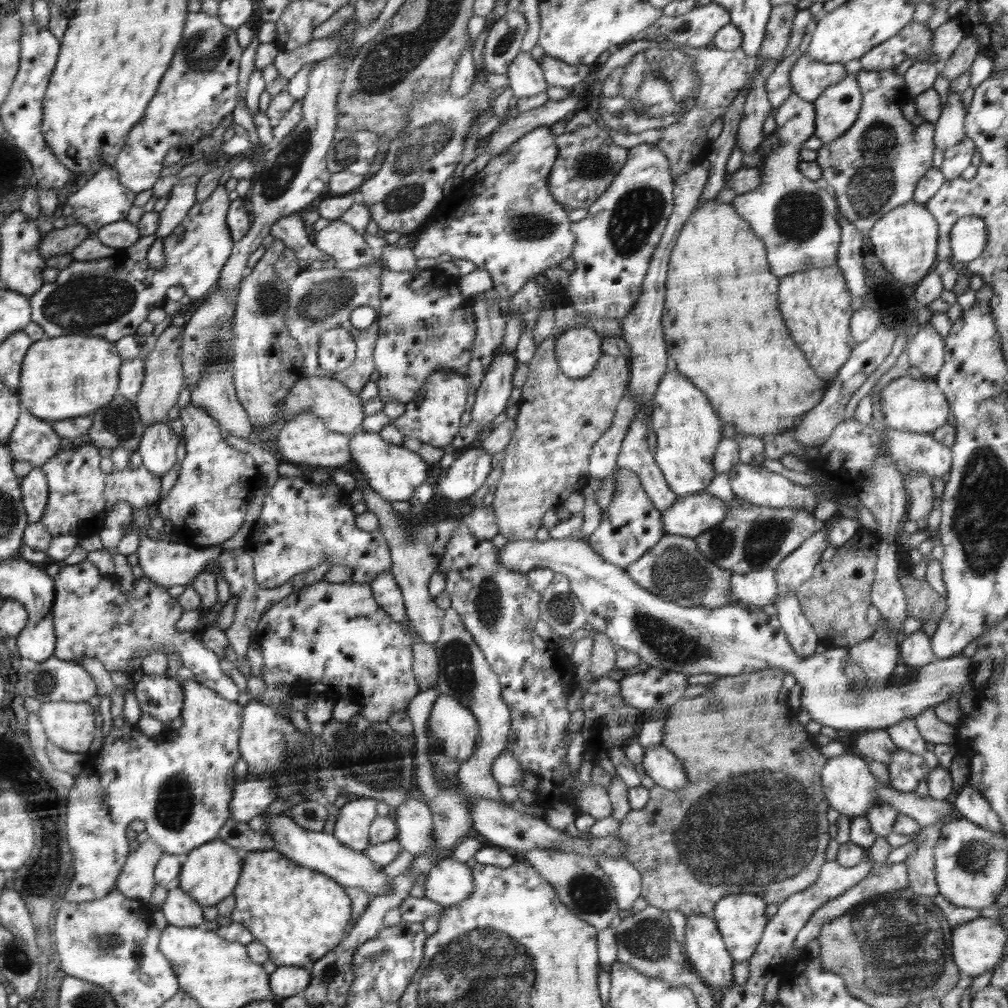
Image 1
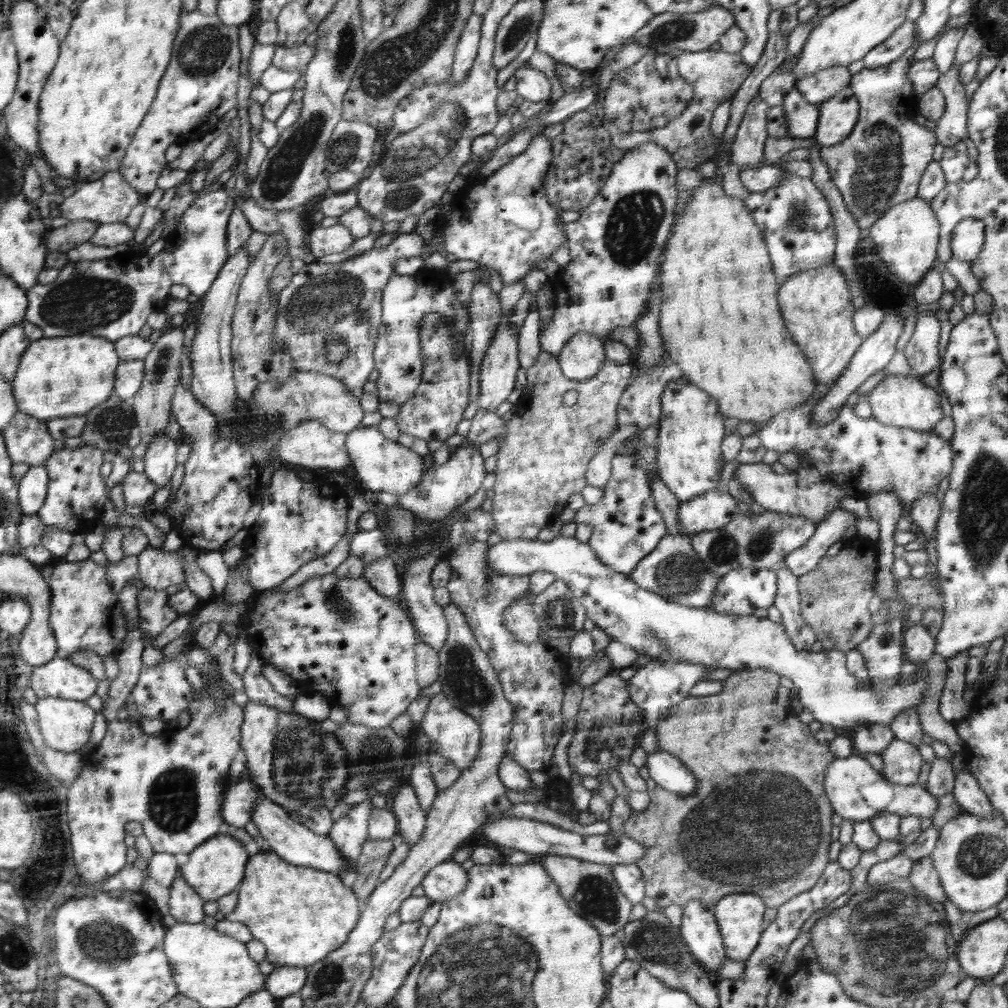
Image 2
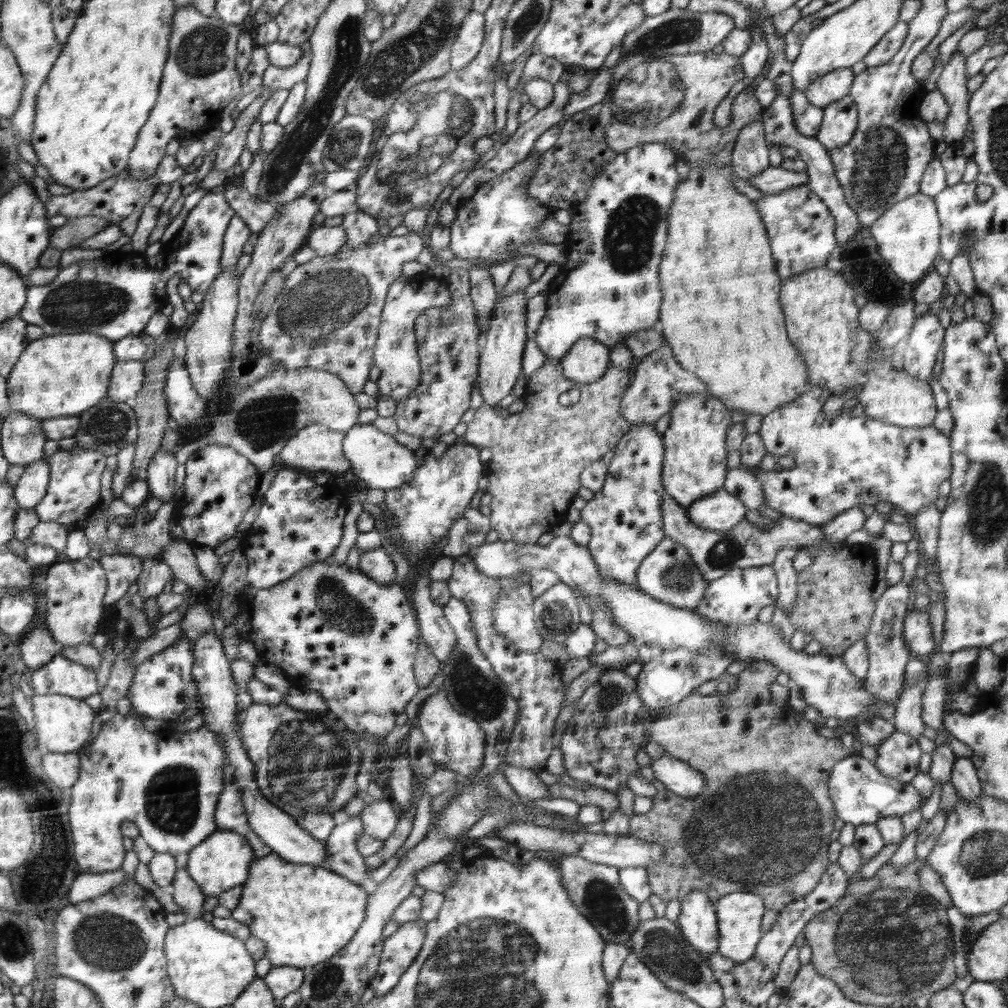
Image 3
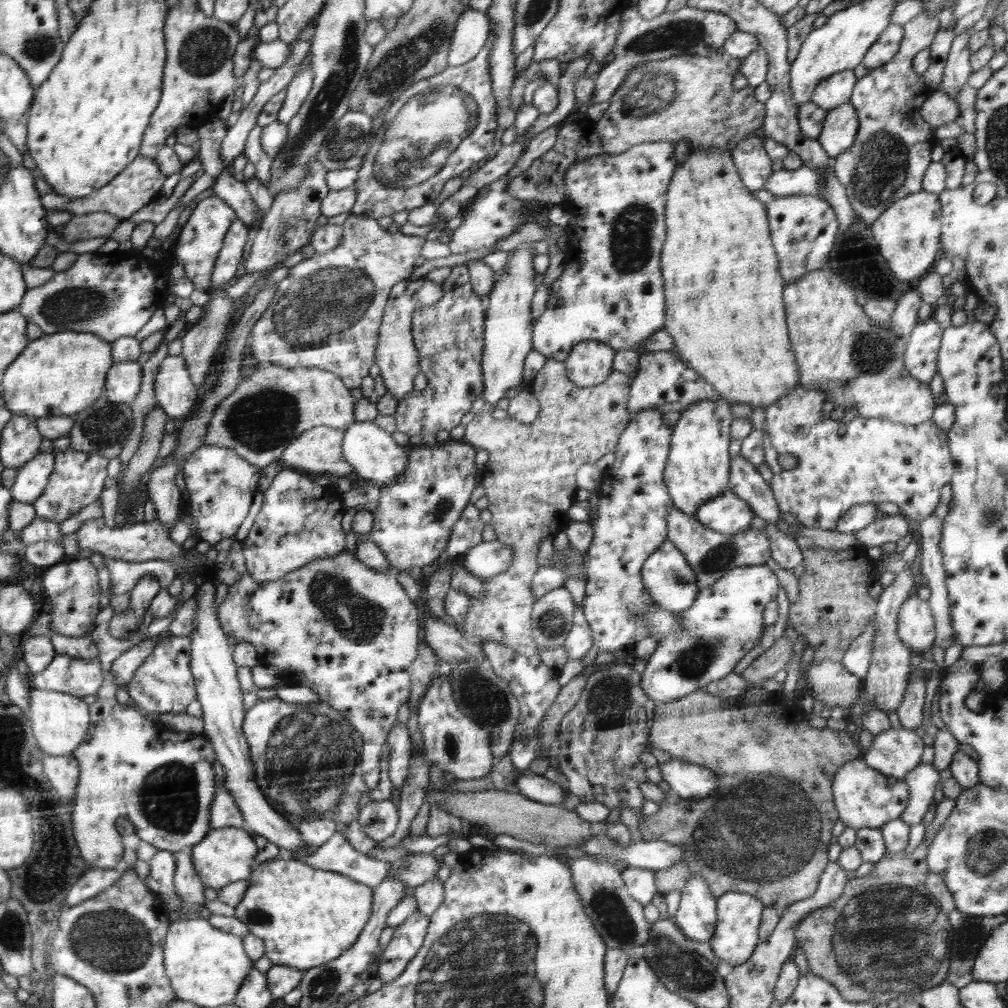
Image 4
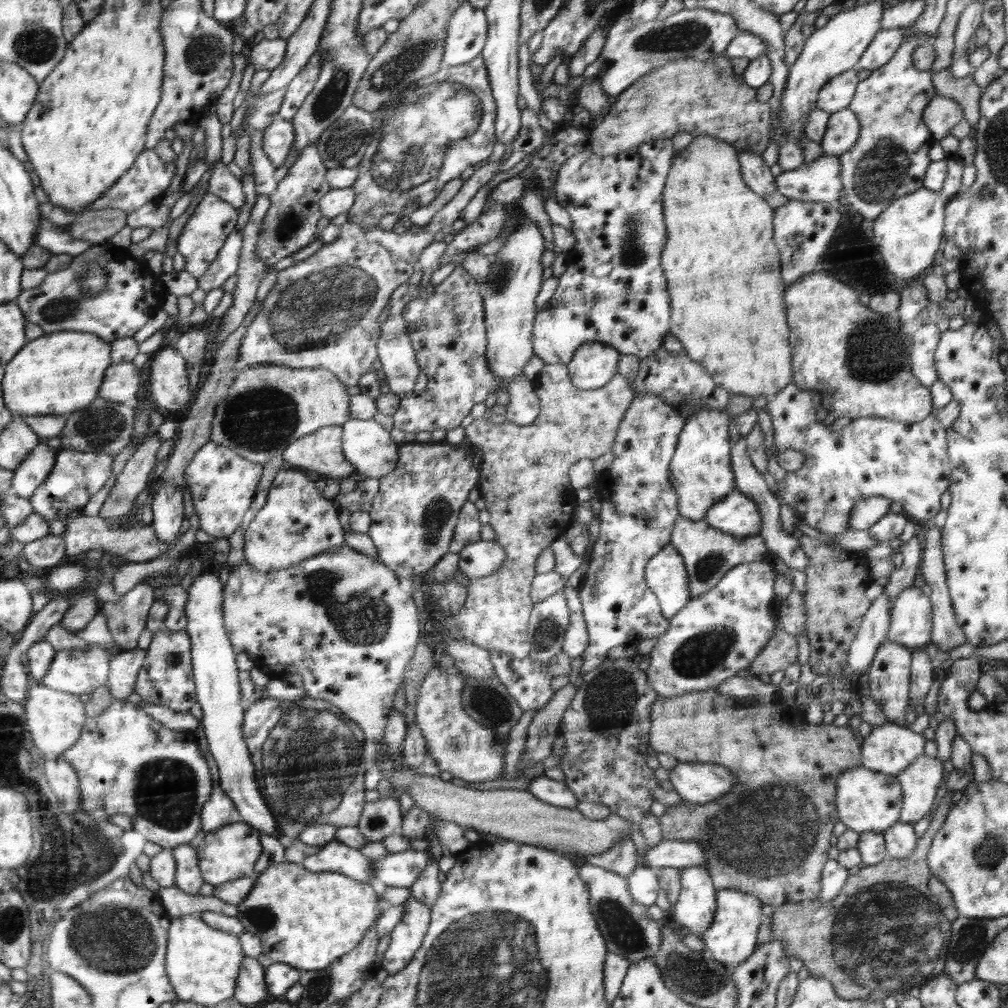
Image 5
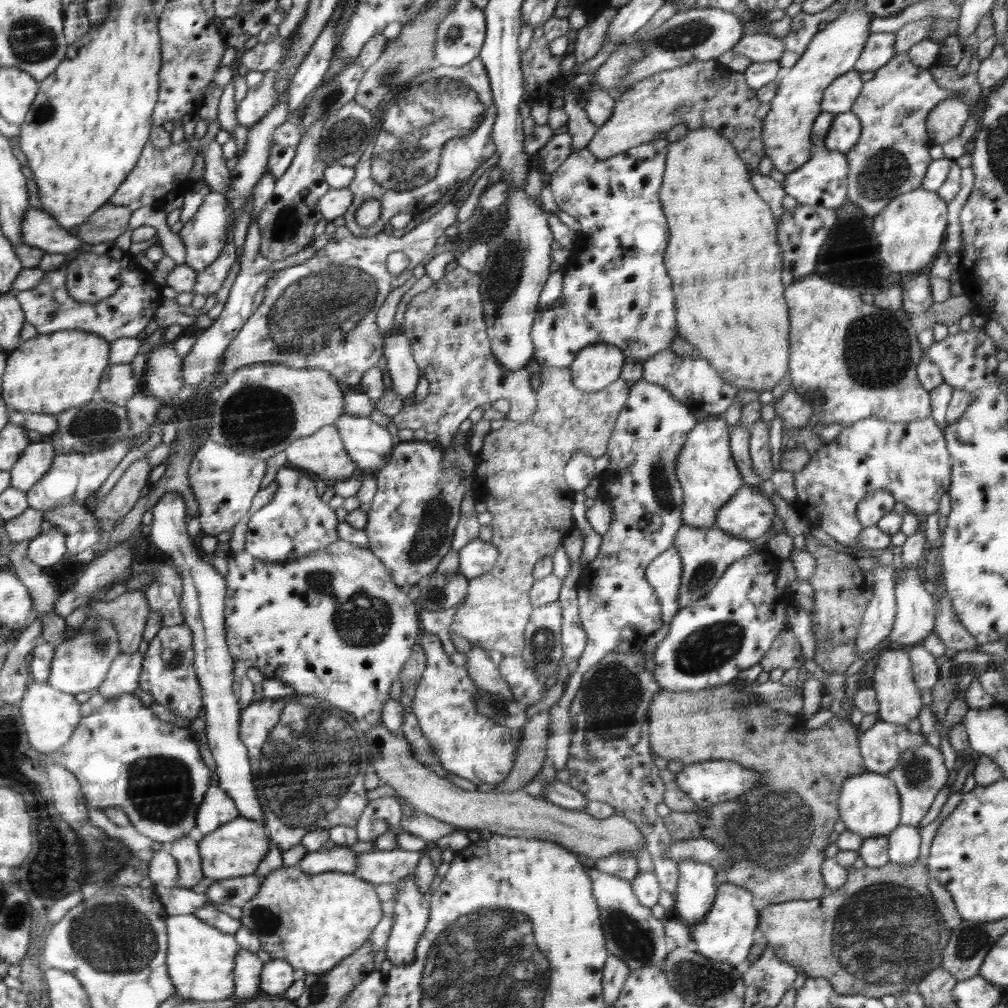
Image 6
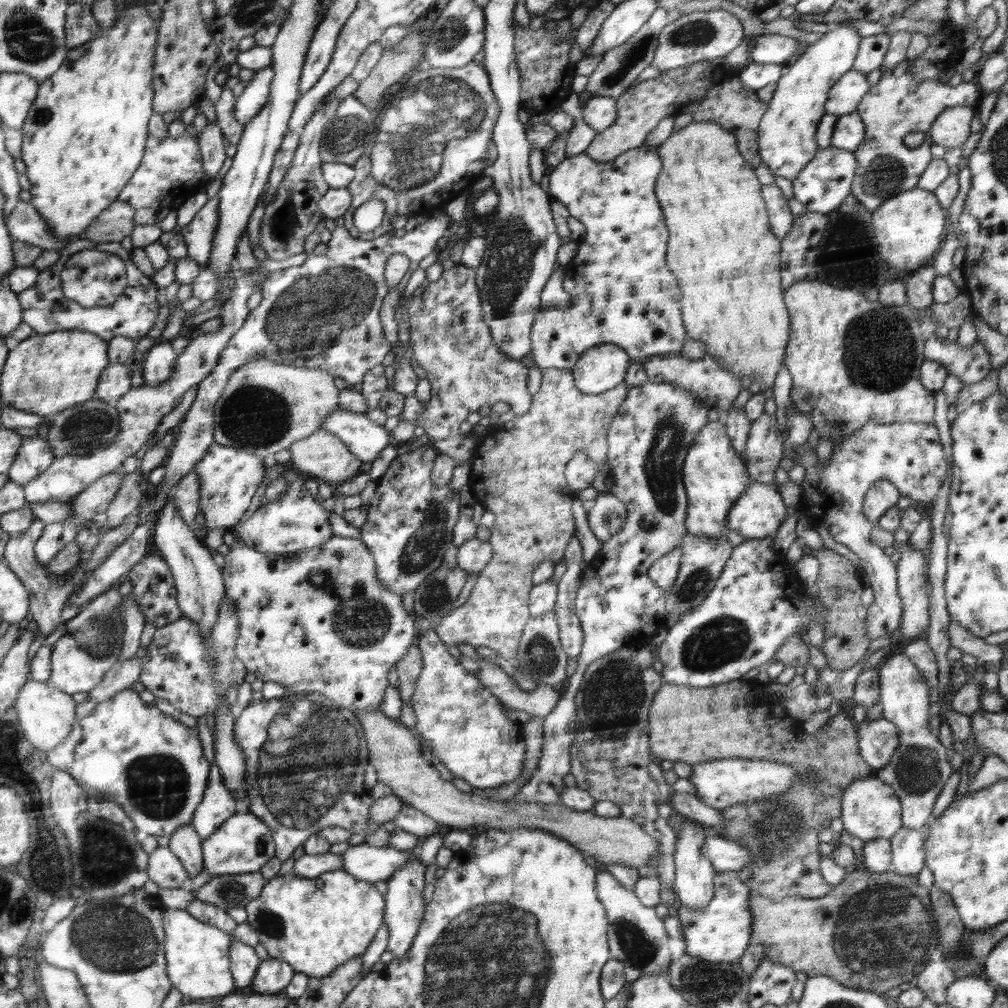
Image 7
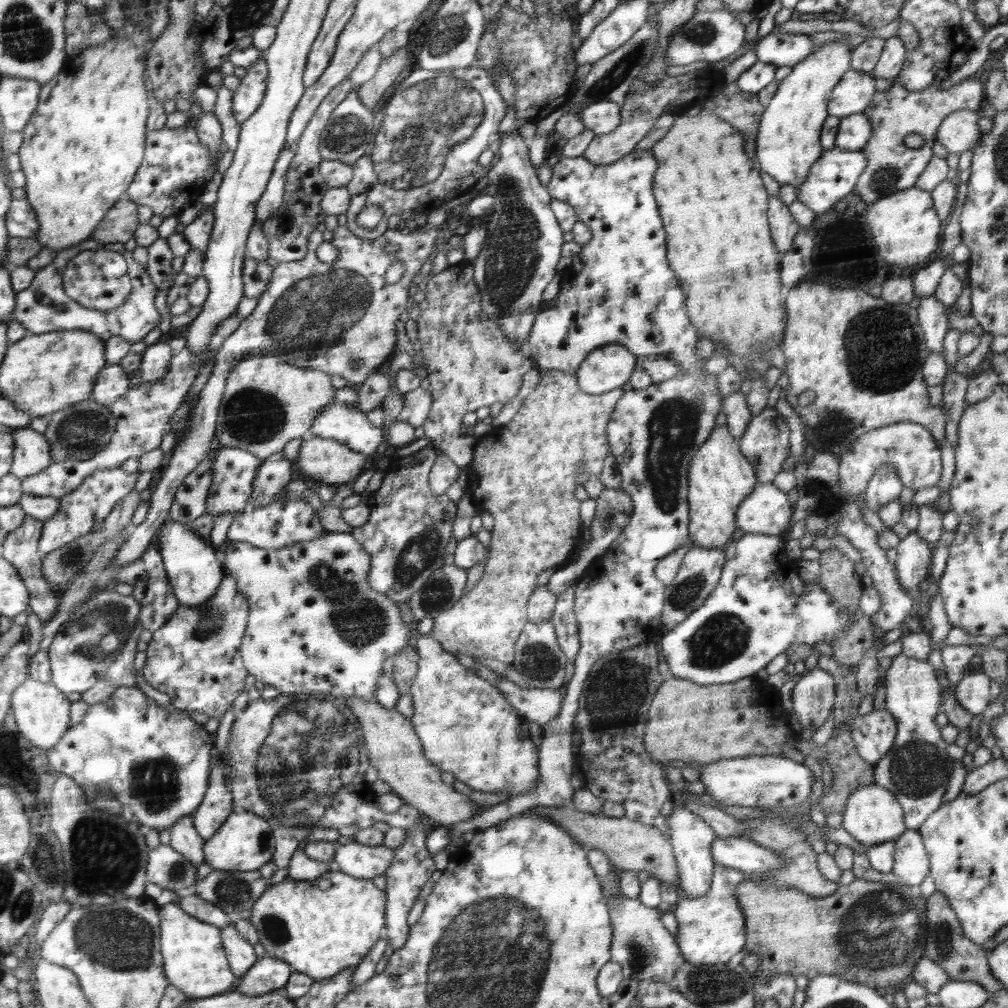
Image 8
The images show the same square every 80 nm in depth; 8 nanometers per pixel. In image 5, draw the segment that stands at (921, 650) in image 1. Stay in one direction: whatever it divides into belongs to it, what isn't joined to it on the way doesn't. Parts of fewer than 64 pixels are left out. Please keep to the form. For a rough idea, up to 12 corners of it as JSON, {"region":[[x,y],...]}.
{"region":[[912,585],[891,610],[887,637],[919,649],[931,642],[929,596]]}

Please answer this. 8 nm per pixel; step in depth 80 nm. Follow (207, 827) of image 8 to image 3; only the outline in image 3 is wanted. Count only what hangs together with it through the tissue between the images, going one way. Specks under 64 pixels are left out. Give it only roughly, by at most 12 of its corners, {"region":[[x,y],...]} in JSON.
{"region":[[234,783],[221,793],[218,829],[248,822],[243,794]]}

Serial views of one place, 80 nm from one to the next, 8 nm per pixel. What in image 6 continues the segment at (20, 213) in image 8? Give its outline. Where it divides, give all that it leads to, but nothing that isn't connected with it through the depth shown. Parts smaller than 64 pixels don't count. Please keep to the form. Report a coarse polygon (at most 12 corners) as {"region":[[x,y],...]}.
{"region":[[28,208],[24,244],[69,253],[84,243],[51,214]]}

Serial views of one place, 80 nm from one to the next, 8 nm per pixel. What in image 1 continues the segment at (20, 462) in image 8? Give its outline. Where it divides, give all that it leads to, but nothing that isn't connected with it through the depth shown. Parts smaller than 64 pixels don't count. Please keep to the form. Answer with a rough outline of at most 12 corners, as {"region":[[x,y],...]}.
{"region":[[35,467],[22,489],[32,524],[41,522],[49,492],[46,475]]}

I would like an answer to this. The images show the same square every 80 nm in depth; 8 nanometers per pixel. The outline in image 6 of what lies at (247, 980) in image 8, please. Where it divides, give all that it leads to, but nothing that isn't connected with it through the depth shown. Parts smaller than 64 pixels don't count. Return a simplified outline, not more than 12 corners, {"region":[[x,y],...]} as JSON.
{"region":[[271,959],[263,966],[262,995],[281,996],[298,973],[291,963]]}

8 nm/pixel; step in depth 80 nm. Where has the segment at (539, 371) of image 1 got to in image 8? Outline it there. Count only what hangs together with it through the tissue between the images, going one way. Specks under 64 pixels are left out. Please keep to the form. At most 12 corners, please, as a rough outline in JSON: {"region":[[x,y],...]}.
{"region":[[549,370],[466,469],[484,573],[430,635],[507,665],[536,578],[583,546],[576,468],[604,474],[626,388]]}

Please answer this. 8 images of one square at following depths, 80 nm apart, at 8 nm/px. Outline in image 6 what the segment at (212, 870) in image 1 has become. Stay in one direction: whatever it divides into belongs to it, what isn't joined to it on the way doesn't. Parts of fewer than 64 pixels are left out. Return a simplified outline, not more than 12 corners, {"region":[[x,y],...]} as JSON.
{"region":[[241,816],[198,848],[203,876],[250,875],[268,852],[260,822]]}

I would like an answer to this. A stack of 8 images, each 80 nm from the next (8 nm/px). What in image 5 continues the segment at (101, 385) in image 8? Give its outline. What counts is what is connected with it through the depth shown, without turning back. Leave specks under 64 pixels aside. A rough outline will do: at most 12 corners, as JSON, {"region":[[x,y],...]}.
{"region":[[132,362],[106,370],[98,397],[134,403],[140,374]]}

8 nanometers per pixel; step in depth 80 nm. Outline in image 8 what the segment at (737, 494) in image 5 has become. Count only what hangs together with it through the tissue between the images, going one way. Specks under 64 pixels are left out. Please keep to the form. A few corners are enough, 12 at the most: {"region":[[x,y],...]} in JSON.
{"region":[[756,483],[738,505],[736,528],[781,536],[792,527],[793,494]]}

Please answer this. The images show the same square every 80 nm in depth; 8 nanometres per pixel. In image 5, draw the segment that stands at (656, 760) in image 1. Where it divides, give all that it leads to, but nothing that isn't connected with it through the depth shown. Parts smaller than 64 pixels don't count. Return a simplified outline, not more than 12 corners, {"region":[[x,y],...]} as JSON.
{"region":[[679,762],[674,791],[703,805],[739,781],[727,766]]}

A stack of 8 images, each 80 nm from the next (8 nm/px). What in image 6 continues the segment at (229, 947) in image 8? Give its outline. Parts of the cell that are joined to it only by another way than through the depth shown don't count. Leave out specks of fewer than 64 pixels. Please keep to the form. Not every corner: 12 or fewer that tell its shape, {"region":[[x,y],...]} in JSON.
{"region":[[239,949],[235,959],[236,1000],[262,995],[264,962]]}

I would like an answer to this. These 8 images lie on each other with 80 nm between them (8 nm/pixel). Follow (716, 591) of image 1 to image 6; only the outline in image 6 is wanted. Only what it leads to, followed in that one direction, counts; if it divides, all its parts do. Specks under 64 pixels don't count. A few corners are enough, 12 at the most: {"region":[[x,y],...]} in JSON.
{"region":[[673,546],[647,566],[661,619],[678,612],[682,561]]}

